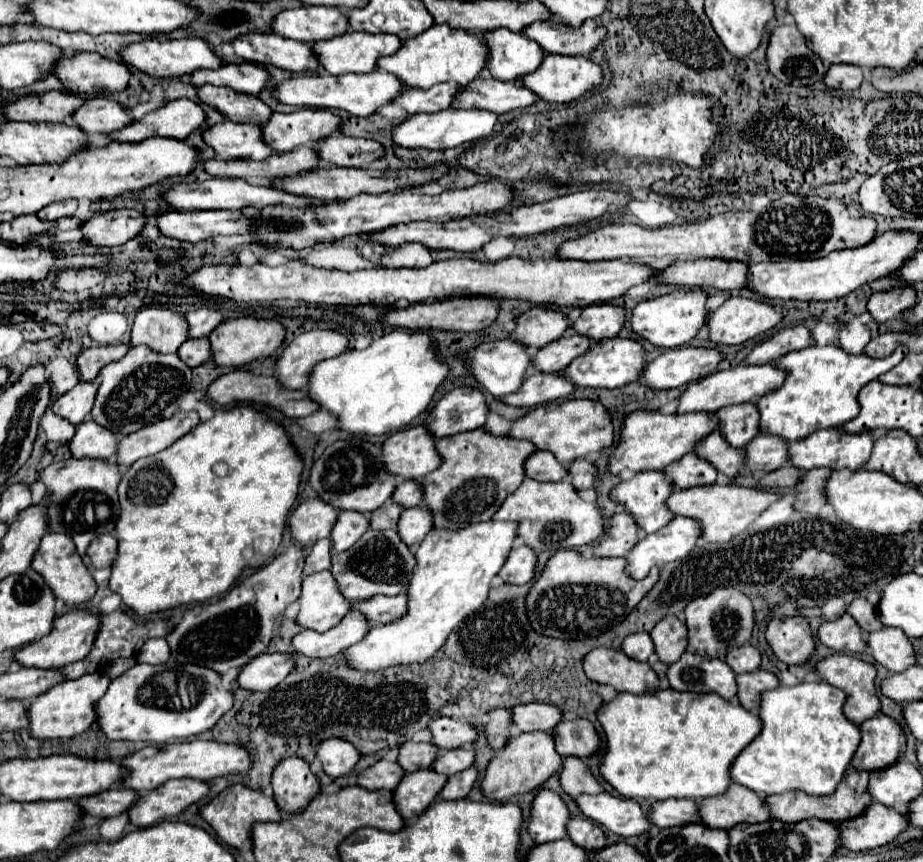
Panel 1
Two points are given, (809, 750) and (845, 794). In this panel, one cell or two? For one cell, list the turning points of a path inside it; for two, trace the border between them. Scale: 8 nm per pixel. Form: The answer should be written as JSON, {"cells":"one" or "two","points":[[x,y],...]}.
{"cells":"two","points":[[765,798],[770,795],[787,793],[788,791],[803,791],[808,795],[816,797],[834,794],[840,781],[844,778],[845,772],[851,766]]}

